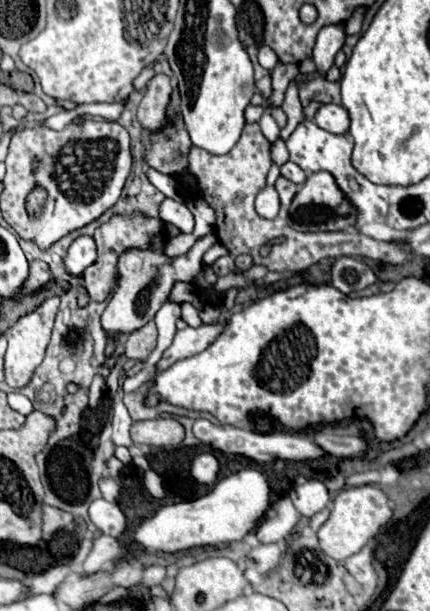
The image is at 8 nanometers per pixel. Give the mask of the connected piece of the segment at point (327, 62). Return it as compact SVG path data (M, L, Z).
M345 22L339 24L329 24L319 30L315 48L313 48L313 60L317 64L317 70L325 76L325 72L333 66L333 58L337 50L341 50L345 40Z

